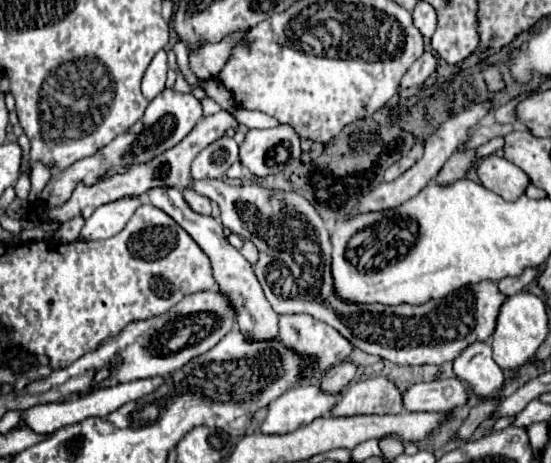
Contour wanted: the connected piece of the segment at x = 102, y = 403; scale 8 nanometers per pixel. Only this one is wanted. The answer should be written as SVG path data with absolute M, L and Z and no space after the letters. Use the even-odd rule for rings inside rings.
M154 376L154 378L132 380L132 382L116 384L116 386L110 386L110 388L102 388L102 390L96 390L96 392L92 392L88 396L68 398L68 402L48 402L48 404L32 406L32 408L28 408L28 410L22 412L22 424L28 426L34 434L52 434L54 430L60 430L64 426L76 424L76 422L80 422L84 418L90 418L90 416L98 416L98 418L108 416L114 410L118 410L120 406L124 406L128 402L134 402L134 400L140 400L142 396L148 396L148 394L156 392L166 382L168 382L168 376Z

